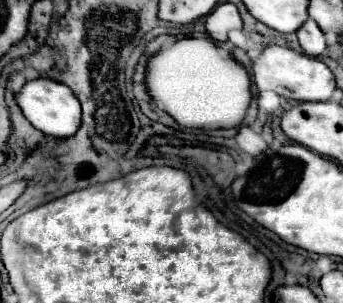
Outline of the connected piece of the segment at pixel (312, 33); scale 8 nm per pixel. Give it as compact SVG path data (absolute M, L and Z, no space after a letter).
M307 20L297 32L297 38L299 38L299 44L301 48L311 54L311 56L321 56L321 52L325 50L325 36L321 34L321 28L315 24L315 20Z

